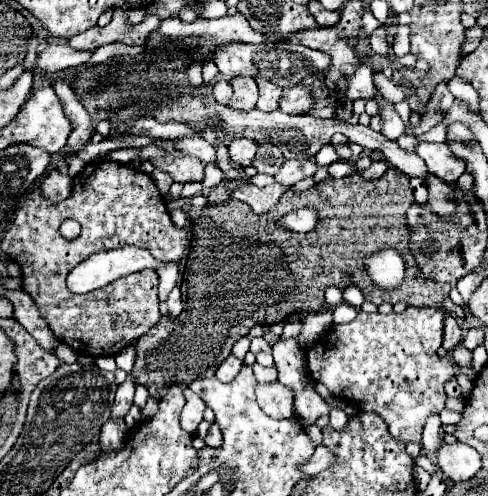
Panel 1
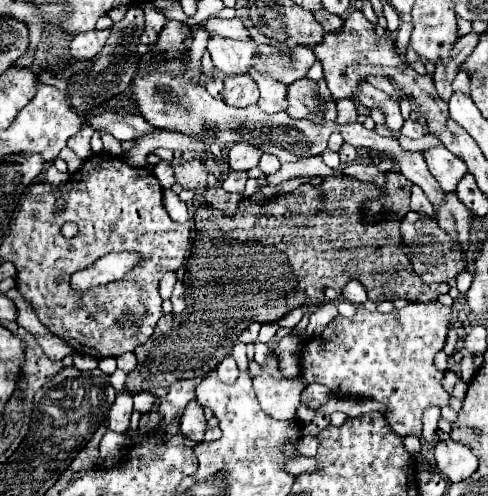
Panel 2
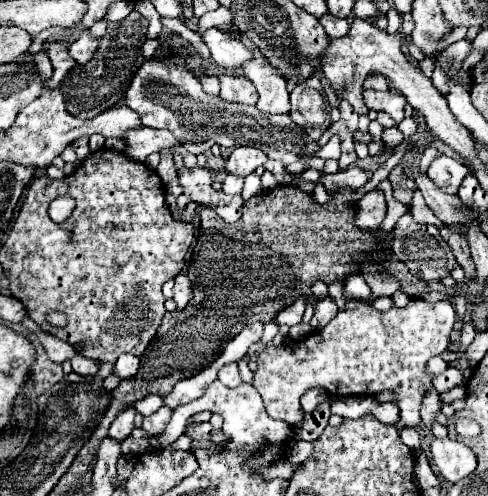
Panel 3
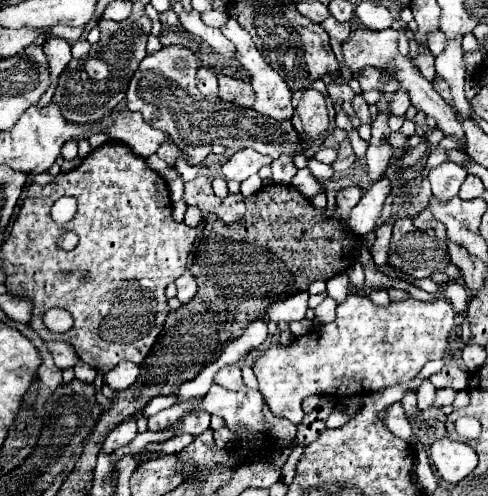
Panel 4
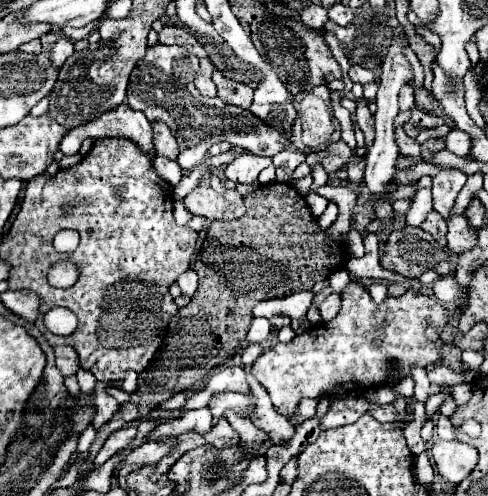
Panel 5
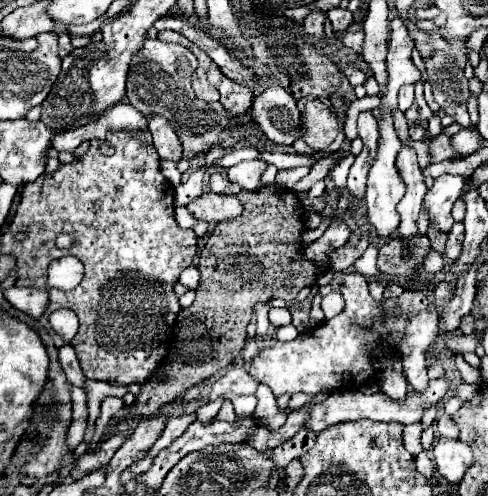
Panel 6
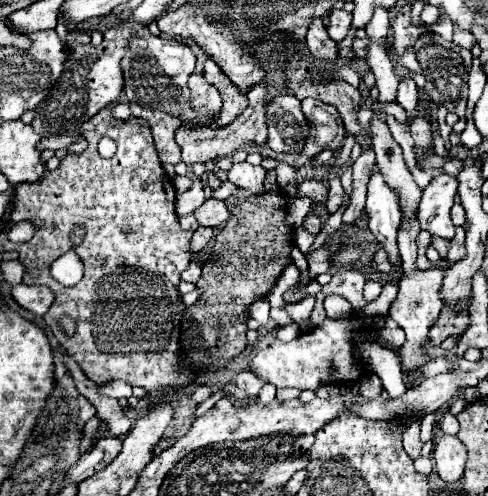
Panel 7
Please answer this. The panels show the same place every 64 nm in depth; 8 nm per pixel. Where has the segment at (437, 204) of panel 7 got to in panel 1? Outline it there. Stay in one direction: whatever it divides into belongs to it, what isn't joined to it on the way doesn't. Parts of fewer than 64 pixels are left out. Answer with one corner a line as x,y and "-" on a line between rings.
420,140
416,146
416,154
420,158
424,158
428,170
434,176
438,176
440,180
444,180
448,184
454,184
462,176
462,172
466,170
464,160
456,158
446,142
434,144
434,142

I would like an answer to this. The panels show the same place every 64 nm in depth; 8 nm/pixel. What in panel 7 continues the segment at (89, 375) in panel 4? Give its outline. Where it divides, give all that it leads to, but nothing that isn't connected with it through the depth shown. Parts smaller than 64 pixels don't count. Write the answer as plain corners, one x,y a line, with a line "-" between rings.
122,380
100,384
98,390
100,390
100,394
110,396
110,398
122,398
122,396
128,398
128,396
132,396
132,386
128,382
122,382

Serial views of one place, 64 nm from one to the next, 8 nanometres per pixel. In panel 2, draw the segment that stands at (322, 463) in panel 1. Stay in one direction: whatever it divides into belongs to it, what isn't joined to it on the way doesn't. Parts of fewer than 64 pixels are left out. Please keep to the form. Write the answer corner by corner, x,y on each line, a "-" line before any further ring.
312,456
312,458
296,458
296,460
290,460
288,466
286,466
286,470
292,472
294,476
304,474
304,472
314,472
316,468
318,468
316,456

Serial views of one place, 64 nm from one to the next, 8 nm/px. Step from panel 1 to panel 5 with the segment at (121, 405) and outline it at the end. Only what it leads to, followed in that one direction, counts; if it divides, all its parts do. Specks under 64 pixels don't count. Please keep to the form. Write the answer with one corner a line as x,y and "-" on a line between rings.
126,426
122,428
120,432
114,432
112,436
108,436
108,440
104,442
102,450
96,454
94,458
94,464
104,464
112,454
116,454
120,448
126,448
132,440
136,438
136,428
134,426

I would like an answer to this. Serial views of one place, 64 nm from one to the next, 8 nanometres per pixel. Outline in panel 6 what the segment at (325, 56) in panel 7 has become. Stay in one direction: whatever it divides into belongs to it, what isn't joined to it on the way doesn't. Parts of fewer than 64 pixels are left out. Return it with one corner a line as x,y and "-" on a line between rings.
310,12
304,18
304,32
310,34
312,38
322,38
324,40
324,22
326,22
326,14
324,12

